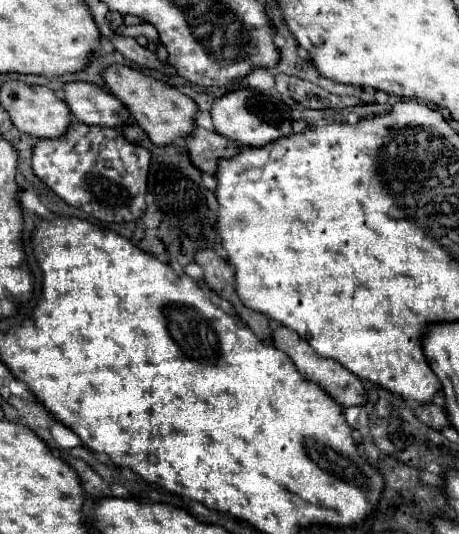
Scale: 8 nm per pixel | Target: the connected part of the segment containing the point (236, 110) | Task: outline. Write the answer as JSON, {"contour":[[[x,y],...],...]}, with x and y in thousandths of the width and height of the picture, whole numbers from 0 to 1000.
{"contour":[[[545,165],[510,169],[510,172],[497,172],[492,180],[475,184],[466,191],[458,213],[466,225],[466,240],[479,255],[519,262],[527,273],[545,273],[545,277],[571,277],[571,273],[588,270],[593,262],[636,251],[636,228],[641,228],[636,202],[606,180],[566,176]]]}

